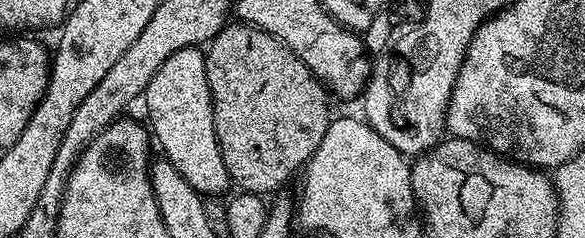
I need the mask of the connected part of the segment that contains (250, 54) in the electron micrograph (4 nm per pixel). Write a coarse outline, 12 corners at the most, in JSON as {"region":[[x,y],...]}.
{"region":[[241,20],[205,51],[231,183],[281,191],[332,121],[328,90]]}

